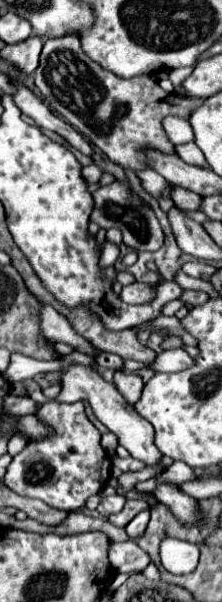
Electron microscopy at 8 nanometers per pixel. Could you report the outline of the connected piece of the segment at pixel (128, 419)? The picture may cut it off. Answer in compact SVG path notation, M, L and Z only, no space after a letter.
M72 366L68 370L64 370L64 376L62 376L62 390L60 394L54 399L48 399L42 394L42 389L34 379L23 381L26 386L28 395L38 404L45 404L48 401L56 400L56 402L73 403L82 400L82 402L88 402L94 416L110 430L118 436L118 442L130 452L132 458L144 462L146 466L158 466L158 474L160 476L166 466L162 466L162 452L156 448L154 444L154 428L148 420L144 420L142 416L138 416L138 412L134 412L134 406L130 406L126 402L126 398L116 390L114 384L106 382L98 372L94 372L90 366Z

